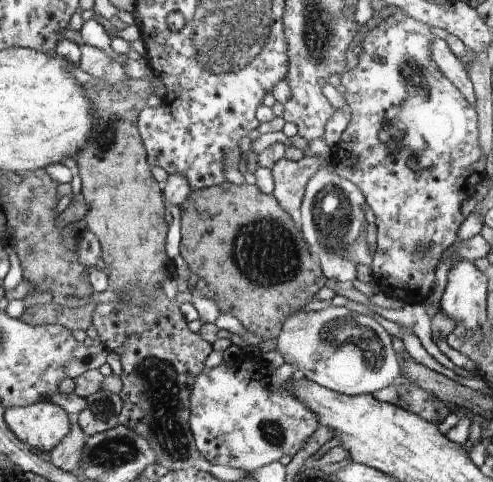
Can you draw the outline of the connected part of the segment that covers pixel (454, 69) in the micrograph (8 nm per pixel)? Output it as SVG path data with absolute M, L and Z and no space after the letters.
M435 38L433 43L433 60L437 68L445 74L446 79L453 82L464 94L466 101L476 108L476 96L467 69L446 44L445 40Z

